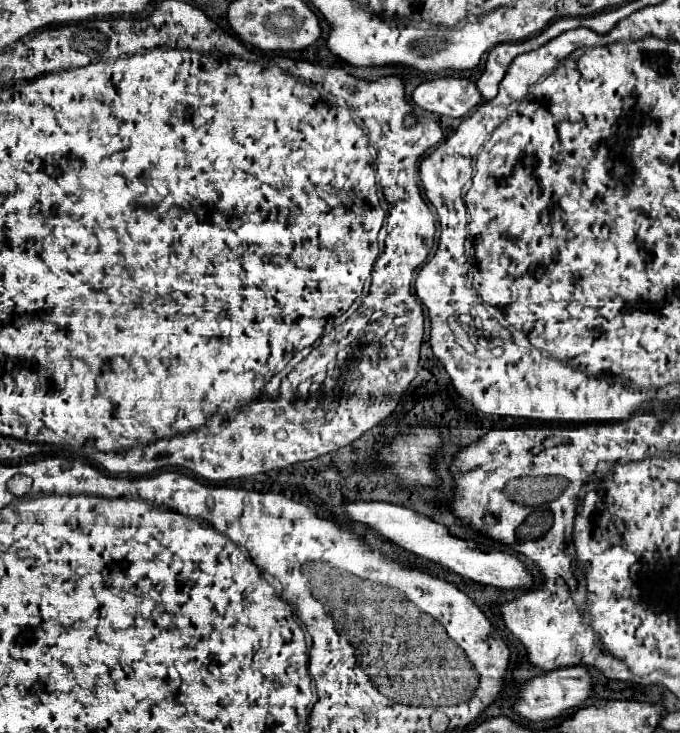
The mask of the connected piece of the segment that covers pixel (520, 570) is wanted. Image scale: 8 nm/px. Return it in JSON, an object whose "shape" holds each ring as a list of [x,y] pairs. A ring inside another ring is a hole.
{"shape":[[[353,499],[353,501],[343,501],[343,507],[347,511],[347,515],[353,521],[365,523],[373,529],[377,529],[383,537],[391,539],[393,543],[397,543],[399,547],[429,559],[433,563],[439,563],[451,571],[455,571],[461,577],[473,579],[477,583],[483,585],[493,585],[499,589],[529,589],[533,585],[533,579],[529,575],[529,571],[521,565],[521,561],[505,551],[495,551],[495,549],[487,549],[479,543],[473,541],[463,541],[457,537],[451,537],[447,533],[447,527],[441,523],[431,521],[429,517],[407,509],[403,505],[395,505],[395,503],[387,503],[387,501],[363,501],[363,499]]]}

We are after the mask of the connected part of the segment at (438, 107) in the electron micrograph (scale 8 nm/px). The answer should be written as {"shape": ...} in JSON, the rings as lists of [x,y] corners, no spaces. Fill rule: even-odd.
{"shape":[[[439,77],[423,81],[411,93],[411,101],[431,115],[463,119],[481,103],[481,95],[465,77]]]}

